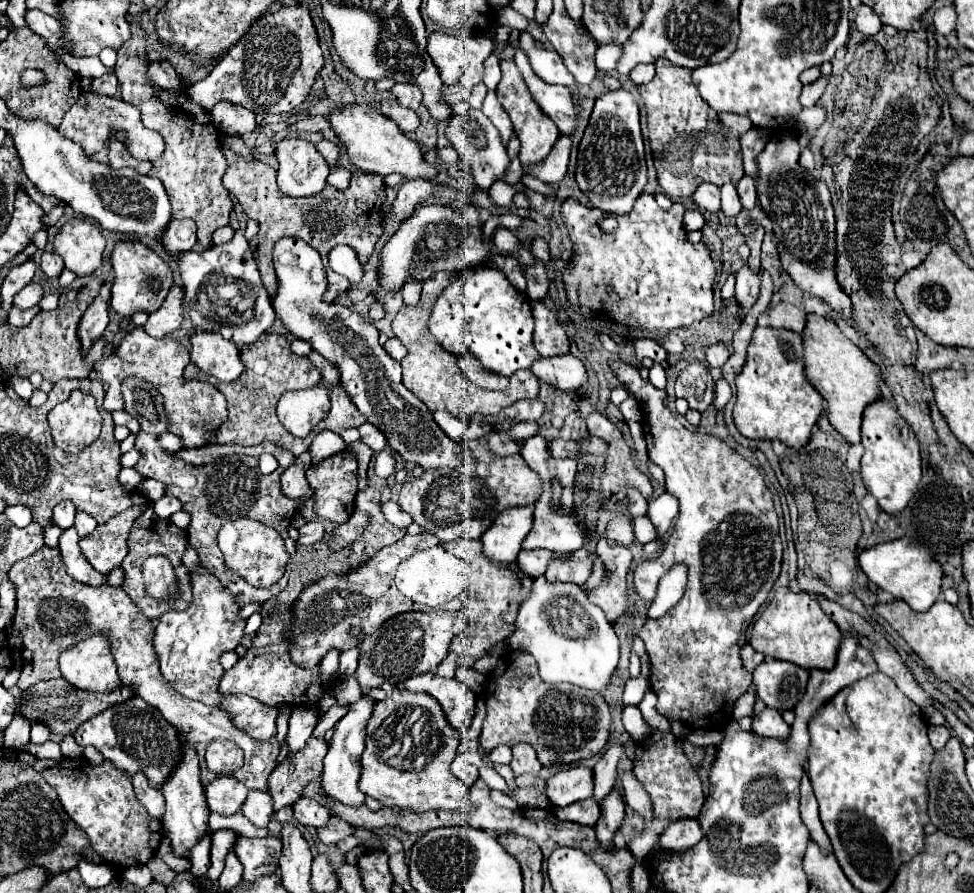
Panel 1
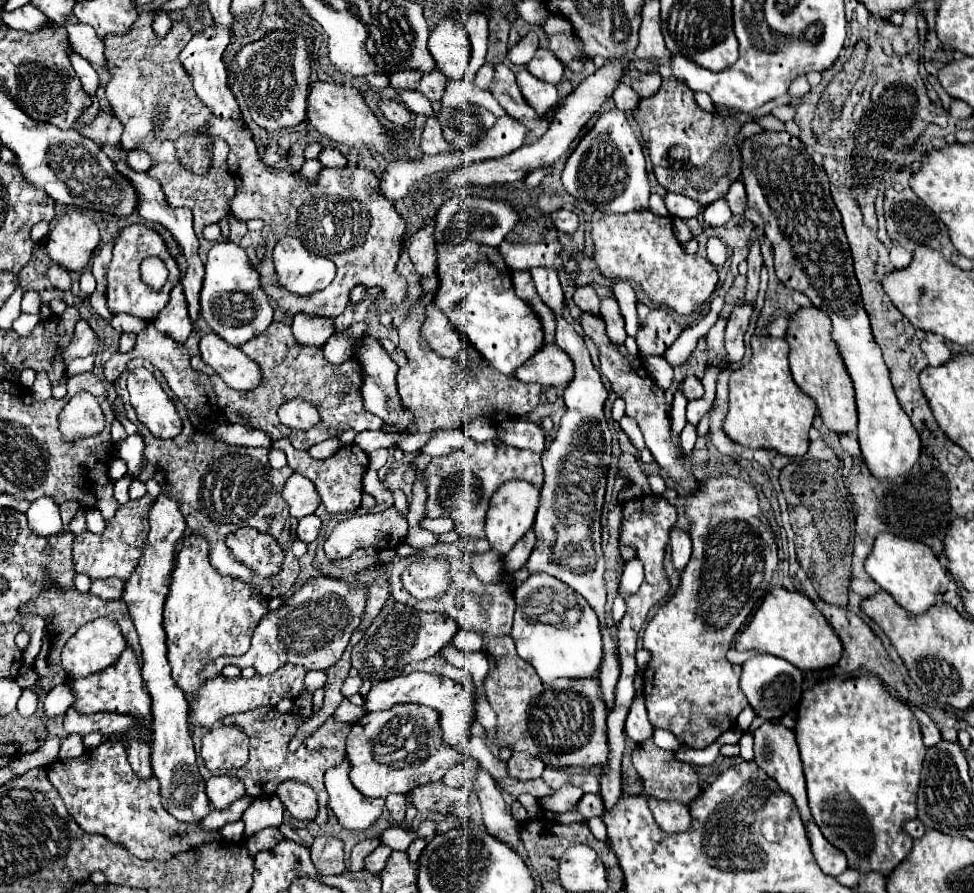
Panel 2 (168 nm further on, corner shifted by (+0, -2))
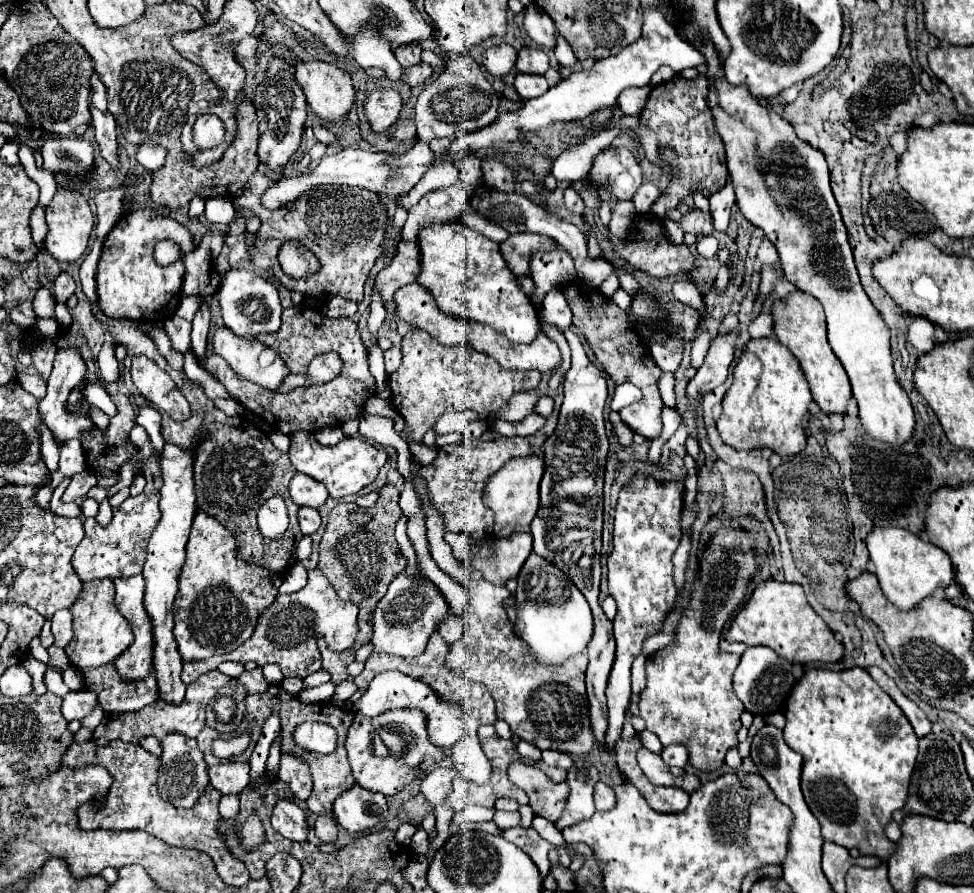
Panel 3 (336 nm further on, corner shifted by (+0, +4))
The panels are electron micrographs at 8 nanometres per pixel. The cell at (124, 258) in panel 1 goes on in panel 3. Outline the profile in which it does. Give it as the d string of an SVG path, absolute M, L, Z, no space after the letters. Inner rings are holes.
M135 210L113 226L103 242L103 252L97 266L97 296L99 306L109 318L125 318L135 322L165 322L167 316L175 314L181 300L181 284L185 266L175 262L169 266L159 266L153 258L155 244L159 240L171 238L187 254L195 250L191 232L173 218L161 218L155 210Z

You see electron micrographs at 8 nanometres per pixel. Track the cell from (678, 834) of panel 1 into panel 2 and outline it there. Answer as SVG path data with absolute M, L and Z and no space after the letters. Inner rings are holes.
M649 802L649 808L665 834L681 834L691 830L689 808L679 802Z

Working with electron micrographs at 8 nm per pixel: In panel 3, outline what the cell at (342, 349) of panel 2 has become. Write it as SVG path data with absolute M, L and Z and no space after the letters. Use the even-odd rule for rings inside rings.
M401 240L397 244L397 256L393 264L387 266L383 272L379 272L375 280L383 296L383 302L389 302L401 286L415 282L417 274L419 274L419 246L417 242Z

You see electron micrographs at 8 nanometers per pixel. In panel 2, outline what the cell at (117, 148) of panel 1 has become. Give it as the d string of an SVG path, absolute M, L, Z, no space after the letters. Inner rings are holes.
M129 150L125 160L127 160L127 166L129 166L131 170L135 170L135 172L145 172L147 166L151 166L151 158L149 158L149 154L143 152L143 150Z

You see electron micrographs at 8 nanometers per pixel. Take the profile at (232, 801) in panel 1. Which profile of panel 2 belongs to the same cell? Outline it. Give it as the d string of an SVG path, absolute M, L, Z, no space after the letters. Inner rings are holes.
M219 774L207 780L207 796L217 810L229 808L235 800L245 796L243 782L231 774Z

